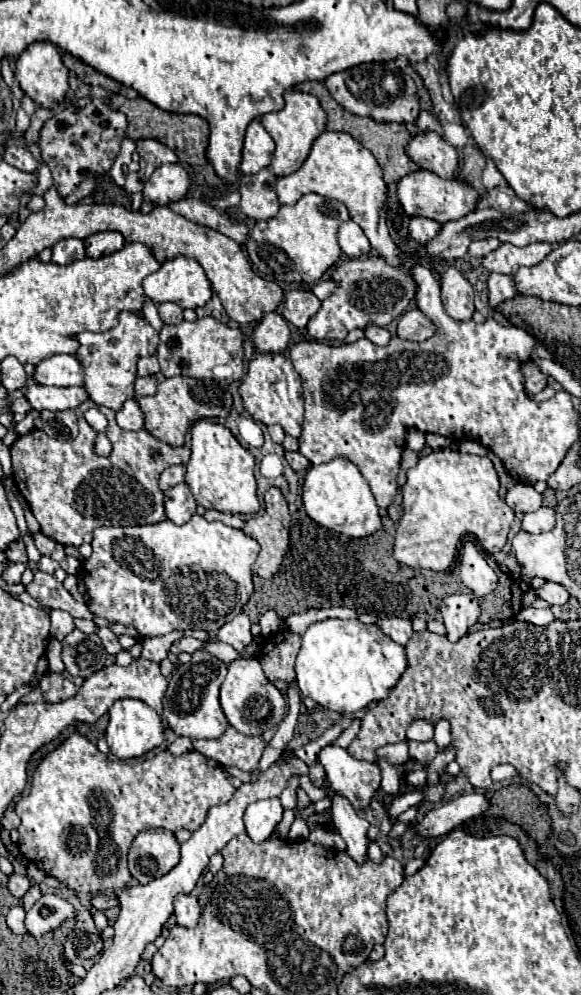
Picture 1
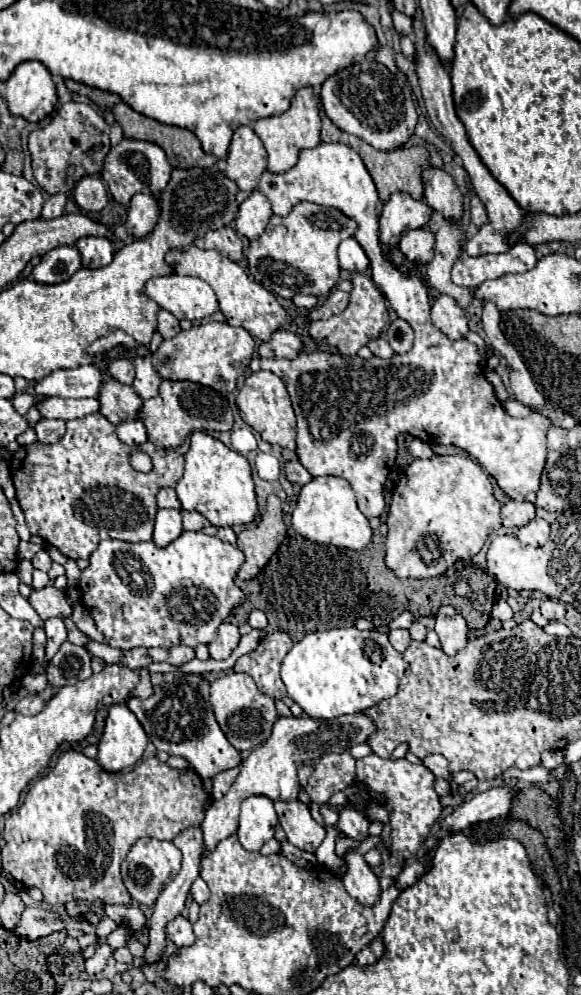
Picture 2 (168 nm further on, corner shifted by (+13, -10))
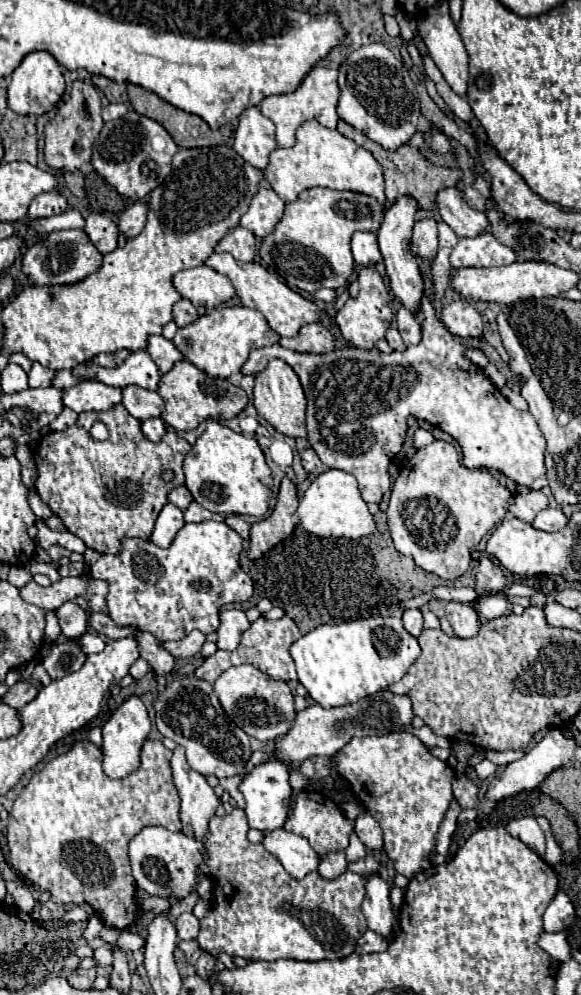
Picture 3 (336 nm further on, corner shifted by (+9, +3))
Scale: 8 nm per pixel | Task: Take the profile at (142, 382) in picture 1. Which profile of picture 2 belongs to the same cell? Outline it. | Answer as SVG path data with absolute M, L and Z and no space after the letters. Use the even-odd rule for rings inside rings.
M150 356L144 358L134 358L134 368L136 368L136 378L134 378L134 390L142 400L154 398L158 394L158 386L162 382L162 378L156 374L156 370L152 370L152 362Z

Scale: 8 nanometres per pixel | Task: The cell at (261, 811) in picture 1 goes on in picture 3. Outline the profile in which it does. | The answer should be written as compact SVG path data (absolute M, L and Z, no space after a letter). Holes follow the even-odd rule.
M274 759L264 761L242 777L242 783L238 789L242 791L246 799L246 815L248 815L250 827L260 829L260 831L274 831L286 823L286 817L290 811L290 799L292 799L288 765Z

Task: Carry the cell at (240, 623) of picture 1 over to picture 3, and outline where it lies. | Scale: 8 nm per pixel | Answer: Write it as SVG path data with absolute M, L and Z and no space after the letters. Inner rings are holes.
M226 609L220 613L220 627L218 627L218 649L234 651L240 643L242 633L250 627L250 621L246 619L246 613L242 609Z

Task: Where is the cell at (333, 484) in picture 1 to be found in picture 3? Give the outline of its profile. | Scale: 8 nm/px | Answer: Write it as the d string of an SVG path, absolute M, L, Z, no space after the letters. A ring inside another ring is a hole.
M328 469L326 473L318 475L312 481L312 485L304 493L296 513L300 517L300 525L316 537L360 539L360 537L372 535L374 529L376 529L374 519L372 519L364 499L360 497L356 479L350 473L344 473L344 471L338 471L338 469Z

